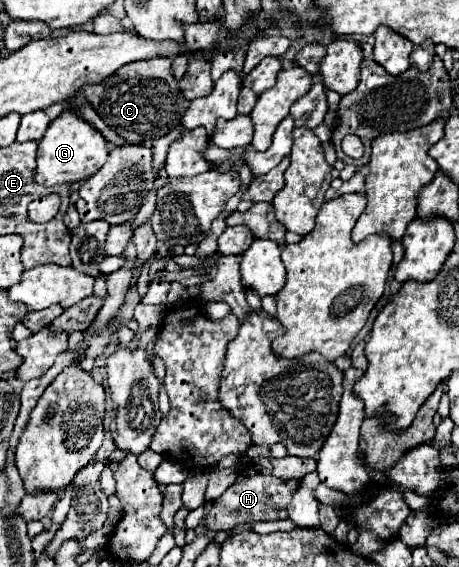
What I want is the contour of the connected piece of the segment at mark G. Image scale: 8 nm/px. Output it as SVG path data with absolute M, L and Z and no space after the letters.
M66 108L58 118L54 118L48 124L48 130L38 142L38 158L36 158L38 166L36 166L34 180L42 186L56 186L62 182L86 180L102 168L108 152L110 148L106 138L90 122L86 122L76 110Z

